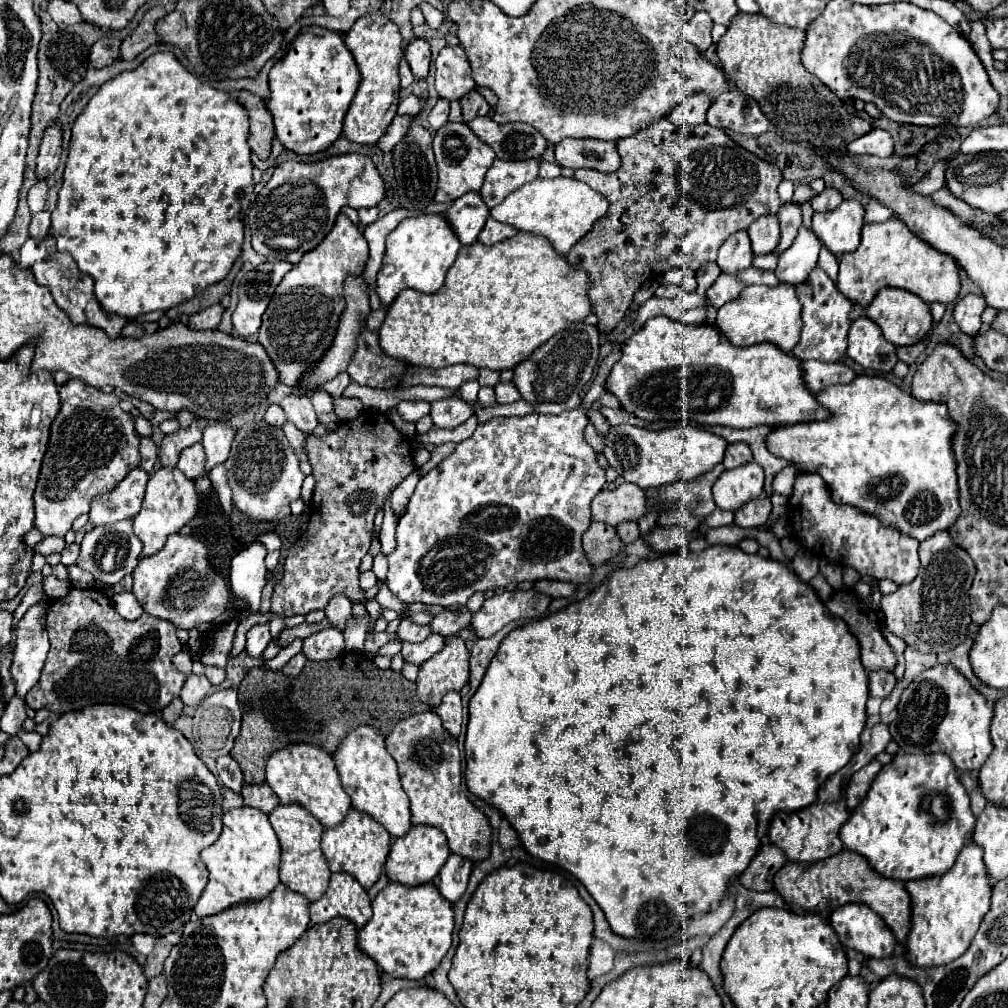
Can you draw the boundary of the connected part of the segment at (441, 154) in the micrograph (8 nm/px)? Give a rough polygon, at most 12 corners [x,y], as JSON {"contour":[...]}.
{"contour":[[466,123],[436,131],[438,189],[448,203],[480,191],[496,159]]}

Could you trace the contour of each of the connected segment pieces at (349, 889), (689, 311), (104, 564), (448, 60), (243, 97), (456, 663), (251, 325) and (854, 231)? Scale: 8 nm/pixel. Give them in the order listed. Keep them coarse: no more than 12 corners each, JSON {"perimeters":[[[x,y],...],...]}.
{"perimeters":[[[334,873],[310,905],[312,923],[346,917],[362,929],[372,917],[368,893]],[[696,293],[650,297],[640,305],[634,329],[666,315],[688,325],[704,323],[708,299]],[[132,519],[94,527],[76,563],[102,583],[136,569]],[[460,45],[436,57],[436,91],[448,101],[476,87]],[[250,91],[238,101],[250,113],[250,149],[268,159],[272,149],[272,115]],[[460,637],[420,665],[420,701],[438,707],[468,683],[470,653]],[[266,261],[238,287],[232,327],[258,333],[274,289],[294,265]],[[862,203],[814,213],[812,231],[836,257],[860,245]]]}

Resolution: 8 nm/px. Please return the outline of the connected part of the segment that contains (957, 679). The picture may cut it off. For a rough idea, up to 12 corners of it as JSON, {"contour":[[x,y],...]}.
{"contour":[[952,665],[904,689],[890,735],[960,773],[994,749],[992,709]]}

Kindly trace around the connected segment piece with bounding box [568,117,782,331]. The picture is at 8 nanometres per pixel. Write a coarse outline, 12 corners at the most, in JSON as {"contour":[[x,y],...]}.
{"contour":[[708,123],[574,171],[610,203],[568,253],[600,331],[782,205],[780,169]]}

